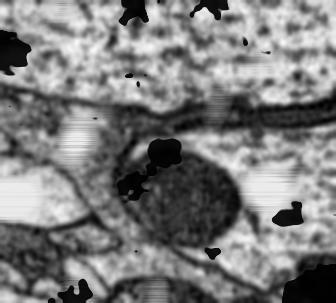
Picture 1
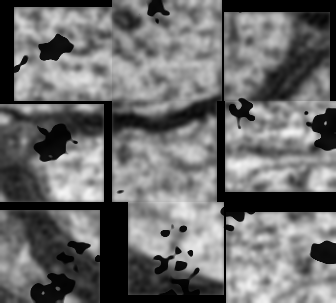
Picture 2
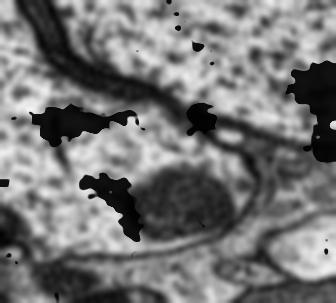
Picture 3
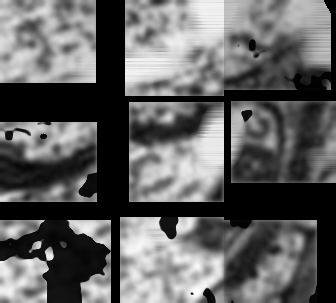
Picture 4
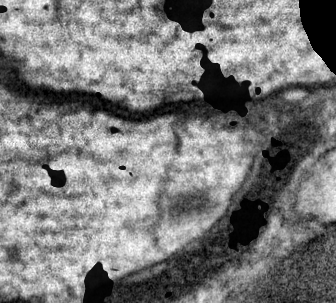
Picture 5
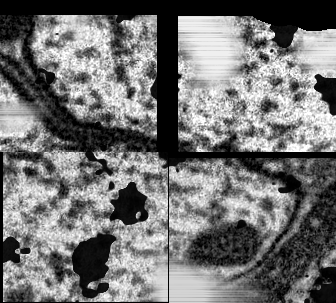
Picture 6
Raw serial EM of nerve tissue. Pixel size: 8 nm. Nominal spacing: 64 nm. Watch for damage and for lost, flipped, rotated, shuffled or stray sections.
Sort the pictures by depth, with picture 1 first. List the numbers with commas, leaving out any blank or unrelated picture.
1, 3, 4, 6, 5, 2

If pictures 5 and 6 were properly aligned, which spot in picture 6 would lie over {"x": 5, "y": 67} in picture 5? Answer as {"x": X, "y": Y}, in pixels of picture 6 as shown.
{"x": 55, "y": 95}

